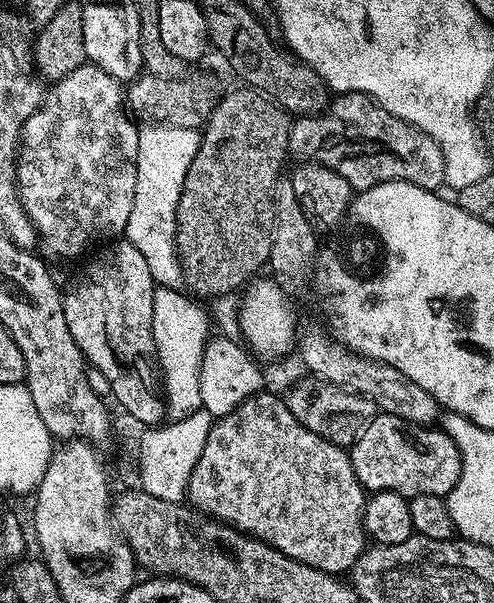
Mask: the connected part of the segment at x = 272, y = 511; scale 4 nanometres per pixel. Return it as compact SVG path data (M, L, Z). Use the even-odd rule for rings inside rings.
M267 392L255 393L249 399L241 402L232 413L218 418L212 424L209 439L205 439L205 451L201 451L201 459L197 459L197 467L193 467L193 475L189 479L187 497L190 504L200 513L206 513L208 517L215 517L218 521L226 521L227 524L235 526L242 533L250 533L251 536L258 537L260 541L266 542L277 551L297 559L302 565L308 565L332 575L346 574L354 569L355 561L363 554L365 548L363 509L367 506L368 494L353 471L353 463L348 450L344 446L329 443L325 439L313 435L313 431L301 427L301 423L297 423L297 419L293 419L293 411L289 411L286 400L282 396L274 397L273 394Z

